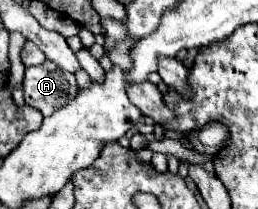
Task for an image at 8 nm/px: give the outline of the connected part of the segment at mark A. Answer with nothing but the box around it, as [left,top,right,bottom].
[23,60,79,116]

